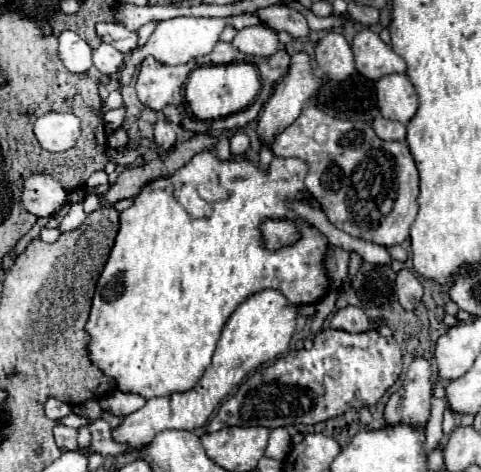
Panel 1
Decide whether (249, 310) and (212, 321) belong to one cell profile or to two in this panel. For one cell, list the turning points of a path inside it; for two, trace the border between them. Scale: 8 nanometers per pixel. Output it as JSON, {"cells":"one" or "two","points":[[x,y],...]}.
{"cells":"two","points":[[215,349],[222,329],[230,315],[244,301],[247,301],[248,297],[267,289]]}

